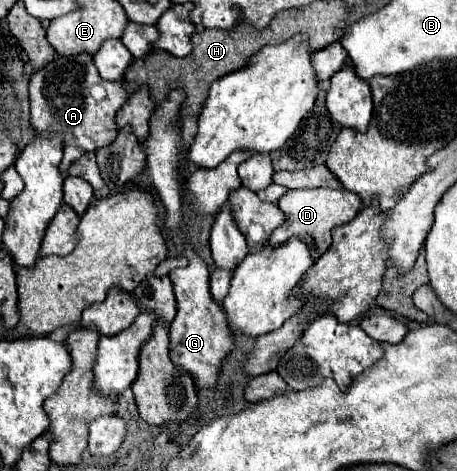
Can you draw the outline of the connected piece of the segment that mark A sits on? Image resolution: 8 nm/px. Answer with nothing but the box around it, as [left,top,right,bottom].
[30,54,128,174]

